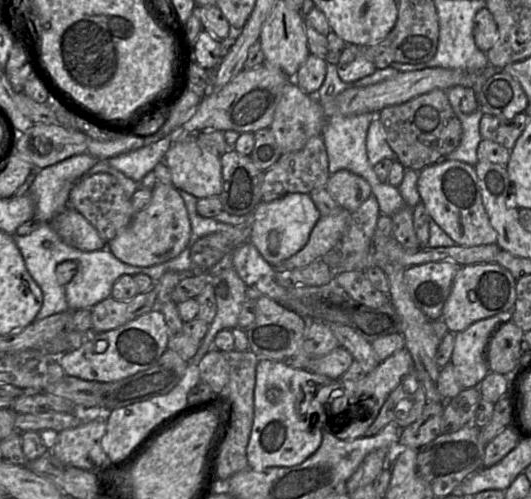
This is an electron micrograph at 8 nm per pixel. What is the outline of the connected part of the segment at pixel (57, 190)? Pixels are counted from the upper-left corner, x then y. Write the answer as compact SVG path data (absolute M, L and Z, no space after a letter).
M88 154L67 158L38 170L27 194L35 204L35 222L51 222L69 205L73 186L82 179L98 159Z

